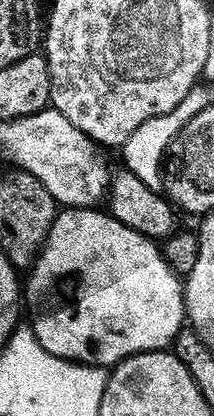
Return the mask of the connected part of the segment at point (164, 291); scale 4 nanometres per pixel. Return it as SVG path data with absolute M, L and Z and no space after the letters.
M81 206L63 208L56 213L53 228L49 228L49 236L35 258L34 266L30 267L25 278L25 306L26 309L27 306L31 309L29 329L34 332L35 339L41 344L41 348L45 348L45 352L49 352L53 356L66 358L69 362L77 362L84 366L110 368L128 358L130 354L146 350L166 350L174 343L177 332L184 329L185 326L183 288L184 283L181 281L180 275L175 274L169 268L169 264L163 259L162 249L152 239L141 236L141 232L133 232L133 228L125 228L125 224L121 224L121 220L117 220L110 212L104 212L102 209Z

